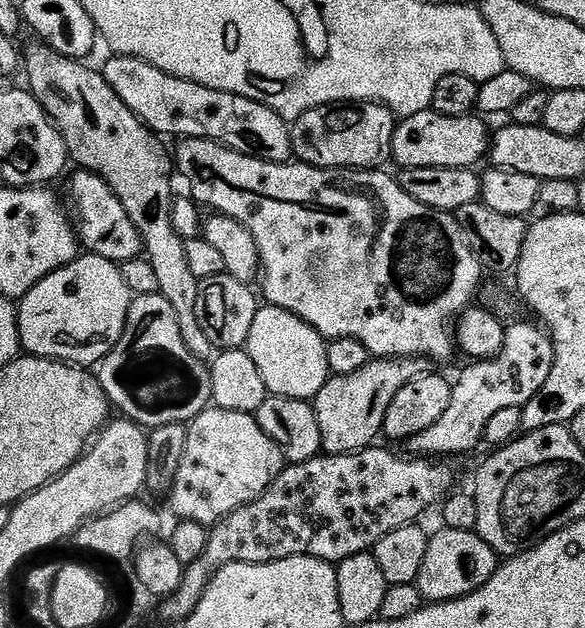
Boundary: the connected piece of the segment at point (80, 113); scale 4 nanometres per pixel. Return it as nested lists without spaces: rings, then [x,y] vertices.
[[[36,44],[37,46],[24,47],[23,50],[23,74],[29,77],[28,89],[37,97],[37,103],[43,107],[48,114],[61,138],[65,141],[65,148],[69,151],[70,159],[83,170],[90,170],[98,174],[105,183],[119,196],[123,208],[127,208],[127,216],[135,224],[135,228],[141,233],[141,245],[144,257],[149,259],[151,268],[155,268],[155,276],[159,279],[160,294],[175,308],[179,328],[183,332],[183,340],[189,351],[194,354],[198,362],[208,363],[214,357],[215,348],[207,340],[207,336],[201,327],[199,317],[199,303],[201,300],[202,287],[191,272],[191,264],[187,264],[187,252],[185,251],[186,239],[183,239],[175,232],[173,223],[173,200],[175,191],[169,183],[169,166],[171,170],[171,154],[165,151],[165,146],[160,137],[153,131],[147,129],[119,100],[119,96],[107,84],[104,73],[100,69],[92,70],[85,66],[84,61],[68,58],[59,52],[55,52],[49,46]]]

